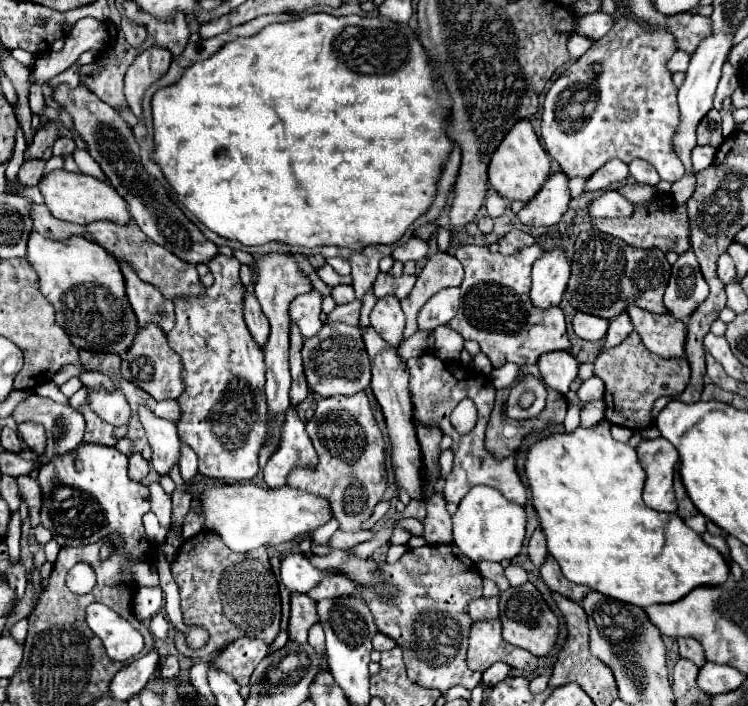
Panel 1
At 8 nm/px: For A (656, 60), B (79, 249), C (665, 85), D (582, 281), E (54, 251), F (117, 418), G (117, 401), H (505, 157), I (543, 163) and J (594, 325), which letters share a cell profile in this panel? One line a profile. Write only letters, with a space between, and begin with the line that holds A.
A C
B E
D
F G
H I
J

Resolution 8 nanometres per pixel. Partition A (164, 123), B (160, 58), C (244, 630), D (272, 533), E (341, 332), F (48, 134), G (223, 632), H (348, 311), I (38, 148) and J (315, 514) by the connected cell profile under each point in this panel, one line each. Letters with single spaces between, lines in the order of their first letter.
A
B
C G
D J
E
F I
H

